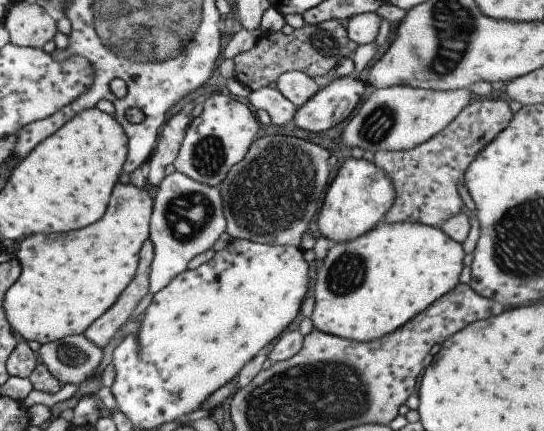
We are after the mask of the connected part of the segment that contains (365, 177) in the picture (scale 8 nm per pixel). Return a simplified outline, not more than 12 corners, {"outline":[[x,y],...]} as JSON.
{"outline":[[347,157],[325,191],[318,231],[335,242],[378,225],[391,177]]}

